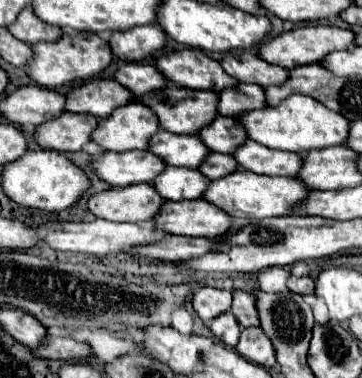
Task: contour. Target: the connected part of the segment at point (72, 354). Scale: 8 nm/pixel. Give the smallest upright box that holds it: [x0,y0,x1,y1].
[32,335,92,359]

